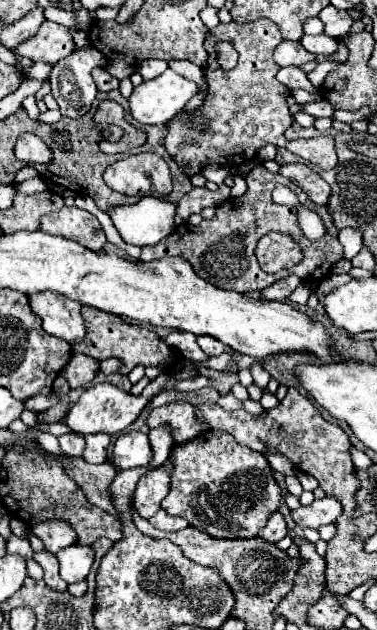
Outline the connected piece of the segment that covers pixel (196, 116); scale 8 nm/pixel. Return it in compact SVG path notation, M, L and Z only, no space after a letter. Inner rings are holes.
M258 19L250 23L230 21L226 25L220 23L218 27L208 31L208 97L192 113L178 113L166 123L168 133L162 145L178 165L184 165L192 173L198 173L202 167L212 163L232 167L252 161L262 145L286 145L284 131L292 123L292 115L286 105L286 97L290 95L290 91L276 79L280 67L272 59L272 53L280 41L282 35L278 31L278 25L274 25L274 21L270 19ZM218 41L232 43L238 52L238 65L230 71L222 69L216 61L214 47Z

